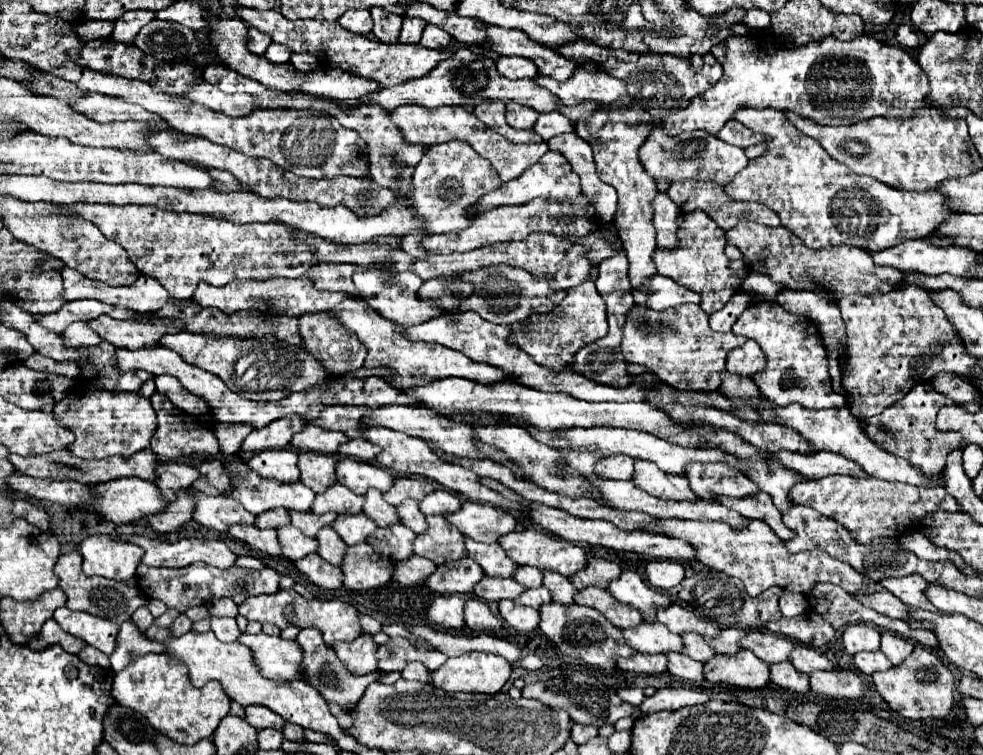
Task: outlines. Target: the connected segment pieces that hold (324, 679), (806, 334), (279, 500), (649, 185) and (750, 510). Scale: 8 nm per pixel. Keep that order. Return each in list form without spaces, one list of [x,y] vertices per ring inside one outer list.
[[[303,628],[297,634],[297,644],[303,650],[303,660],[301,660],[301,674],[303,680],[309,682],[309,686],[313,686],[329,704],[337,704],[341,710],[349,710],[353,708],[353,704],[357,704],[357,700],[361,698],[361,694],[365,692],[365,688],[377,680],[377,672],[375,674],[367,674],[367,676],[351,676],[345,670],[345,664],[337,658],[335,650],[325,646],[321,632],[317,628]]]
[[[761,302],[747,308],[739,316],[733,326],[733,332],[755,340],[765,352],[767,366],[765,370],[757,372],[753,380],[759,386],[759,392],[773,404],[787,406],[791,402],[797,402],[809,410],[847,406],[845,398],[833,394],[831,390],[831,376],[827,372],[827,352],[817,326],[809,318],[791,314],[783,310],[783,306],[777,302]]]
[[[227,460],[225,462],[227,470],[231,472],[231,482],[235,486],[235,490],[229,494],[231,498],[239,500],[247,512],[251,514],[261,514],[265,510],[271,510],[271,508],[277,508],[277,506],[283,506],[287,510],[297,510],[297,512],[311,512],[311,504],[315,500],[315,494],[313,490],[309,490],[303,482],[295,482],[295,484],[281,484],[281,482],[275,482],[275,480],[265,480],[265,478],[257,478],[257,474],[253,470],[249,470],[249,466],[245,464],[245,460]]]
[[[631,104],[629,108],[603,106],[603,110],[597,110],[597,114],[593,114],[591,120],[579,122],[575,126],[575,132],[583,140],[587,140],[593,148],[593,158],[597,164],[599,178],[611,184],[619,194],[615,226],[617,230],[621,230],[619,236],[623,240],[623,248],[629,260],[629,280],[633,288],[641,286],[641,282],[645,282],[647,276],[653,276],[657,272],[651,260],[655,252],[655,234],[653,234],[653,224],[651,224],[651,216],[653,216],[651,200],[657,194],[657,186],[653,178],[643,170],[637,158],[637,150],[645,142],[649,130],[651,130],[651,116],[639,104]]]
[[[761,492],[761,494],[757,494],[757,498],[717,498],[717,500],[723,506],[733,508],[735,512],[739,512],[745,518],[755,518],[755,520],[767,522],[771,526],[771,530],[781,540],[793,538],[793,532],[781,522],[781,512],[775,508],[775,504],[769,498],[769,494]]]

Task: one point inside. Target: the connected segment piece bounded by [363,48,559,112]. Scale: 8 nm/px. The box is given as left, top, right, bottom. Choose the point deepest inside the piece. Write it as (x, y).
(464, 79)

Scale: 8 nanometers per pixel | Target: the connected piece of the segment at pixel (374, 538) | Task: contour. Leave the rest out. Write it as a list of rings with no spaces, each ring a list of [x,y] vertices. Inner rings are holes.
[[[403,524],[377,528],[375,534],[369,536],[369,544],[383,556],[387,556],[393,562],[405,562],[413,556],[413,530],[409,530]]]

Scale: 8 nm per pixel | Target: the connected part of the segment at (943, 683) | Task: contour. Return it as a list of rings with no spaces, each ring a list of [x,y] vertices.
[[[915,646],[911,656],[905,658],[899,666],[891,666],[885,672],[875,672],[873,682],[883,700],[901,716],[911,720],[943,718],[953,708],[953,672],[935,654],[921,646]]]

